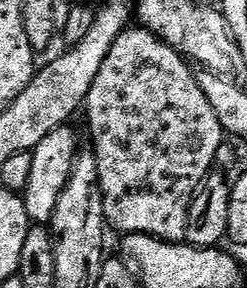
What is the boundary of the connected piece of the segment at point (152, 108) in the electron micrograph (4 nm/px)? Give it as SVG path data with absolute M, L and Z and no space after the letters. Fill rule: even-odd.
M128 28L117 36L117 40L109 48L109 56L105 56L105 64L101 64L101 72L97 72L97 80L93 80L93 88L89 88L87 101L85 103L85 114L87 110L87 120L91 124L91 136L95 140L93 152L99 168L99 183L103 193L103 203L105 204L105 216L107 217L108 227L112 231L120 230L120 235L129 234L152 234L155 238L160 238L162 242L187 242L189 232L189 212L199 193L203 183L207 181L216 165L219 157L219 149L225 144L223 125L213 110L213 104L201 92L196 71L191 71L188 59L184 58L178 50L172 48L167 42L152 32L142 28Z

